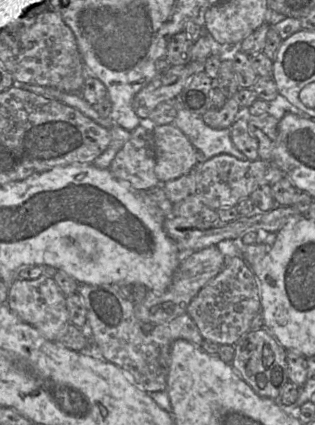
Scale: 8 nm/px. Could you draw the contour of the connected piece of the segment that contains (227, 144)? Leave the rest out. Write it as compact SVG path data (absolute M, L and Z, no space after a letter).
M174 101L177 116L173 124L190 140L196 151L201 151L207 160L219 154L229 154L239 160L248 160L233 144L231 130L213 129L209 127L200 115L194 115Z

